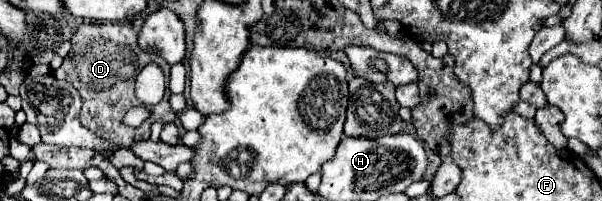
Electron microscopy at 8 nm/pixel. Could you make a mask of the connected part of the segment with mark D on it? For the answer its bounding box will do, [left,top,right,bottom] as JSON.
[53,19,177,149]

